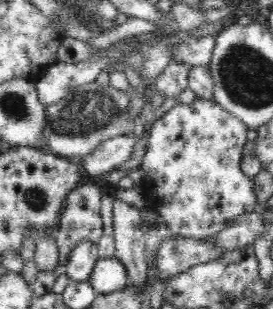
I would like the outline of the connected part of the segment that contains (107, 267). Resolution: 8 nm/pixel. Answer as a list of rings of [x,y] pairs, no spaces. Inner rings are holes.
[[[99,258],[90,277],[90,285],[97,293],[120,292],[128,286],[127,272],[118,258]]]

